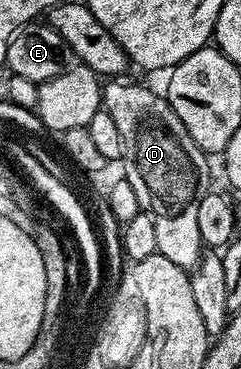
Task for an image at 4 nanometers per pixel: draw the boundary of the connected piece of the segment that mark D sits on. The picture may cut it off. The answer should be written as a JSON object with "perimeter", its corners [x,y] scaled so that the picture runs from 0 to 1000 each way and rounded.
{"perimeter":[[[444,222],[423,230],[423,290],[452,309],[469,309],[469,331],[485,331],[485,352],[502,352],[510,388],[510,428],[502,453],[515,455],[519,482],[535,504],[552,504],[552,526],[568,526],[581,566],[622,575],[651,602],[647,686],[701,710],[734,710],[763,732],[793,732],[822,718],[851,683],[851,664],[834,645],[834,623],[817,618],[817,558],[834,558],[842,523],[863,518],[859,434],[863,415],[842,412],[784,374],[784,352],[768,352],[768,331],[734,320],[718,287],[689,257],[639,249],[627,238],[589,238],[577,228],[494,228],[510,222]]]}

